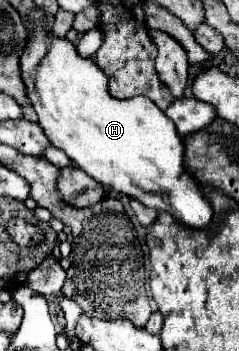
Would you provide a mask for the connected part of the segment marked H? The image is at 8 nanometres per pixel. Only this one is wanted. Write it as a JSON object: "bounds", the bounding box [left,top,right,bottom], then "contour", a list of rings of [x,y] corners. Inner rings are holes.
{"bounds":[21,23,211,227],"contour":[[[33,23],[27,43],[21,51],[21,77],[27,97],[37,113],[37,123],[43,129],[49,143],[61,149],[79,169],[83,169],[95,181],[125,193],[147,207],[171,213],[179,223],[187,227],[205,227],[211,221],[211,205],[199,191],[195,179],[183,169],[183,143],[173,121],[147,97],[133,97],[127,101],[115,99],[107,91],[107,75],[93,59],[85,59],[77,53],[69,39],[55,37]]]}

